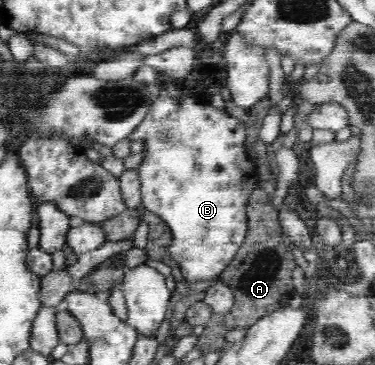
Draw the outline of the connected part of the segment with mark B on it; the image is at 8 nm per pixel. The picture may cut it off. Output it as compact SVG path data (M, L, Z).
M182 92L182 98L174 100L164 93L154 100L152 109L147 115L147 119L143 121L132 131L132 134L128 136L131 141L144 140L144 158L139 164L139 179L141 182L141 209L146 214L154 213L158 215L169 227L172 233L172 242L168 244L169 256L175 261L178 268L180 268L184 278L187 282L206 282L206 280L218 280L218 276L222 275L222 272L228 268L228 264L234 261L238 249L245 241L246 233L249 229L249 220L247 215L247 203L250 193L257 187L258 175L256 173L256 166L254 162L249 158L247 149L245 146L246 123L240 124L239 121L233 116L229 115L226 110L218 110L212 105L206 106L205 104L199 104L195 96L190 96Z

